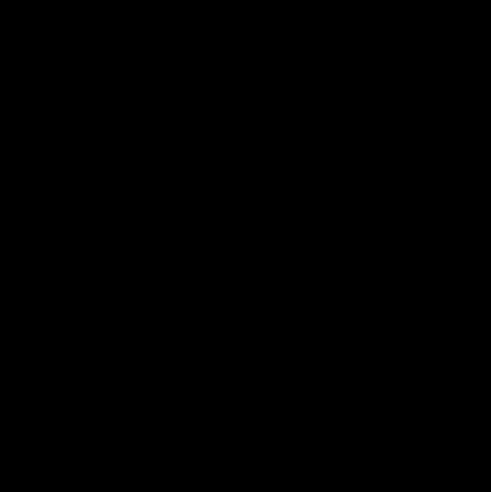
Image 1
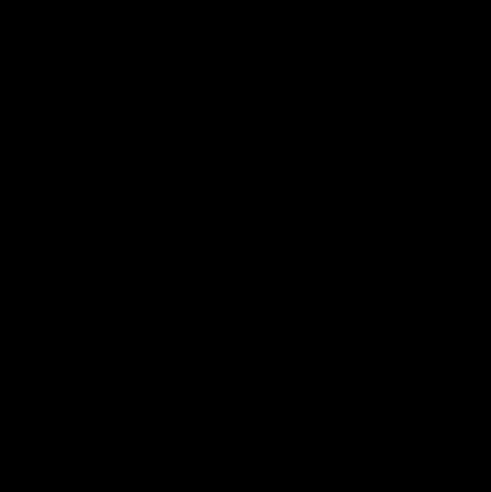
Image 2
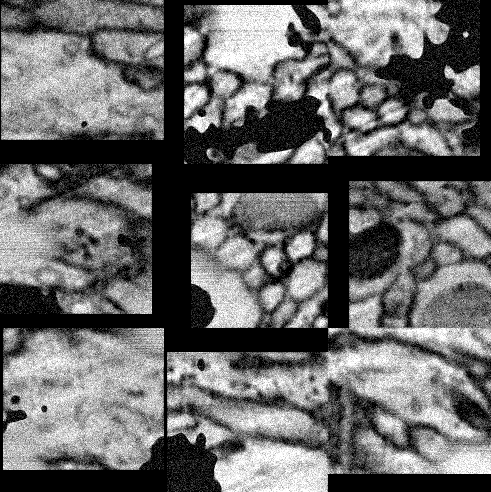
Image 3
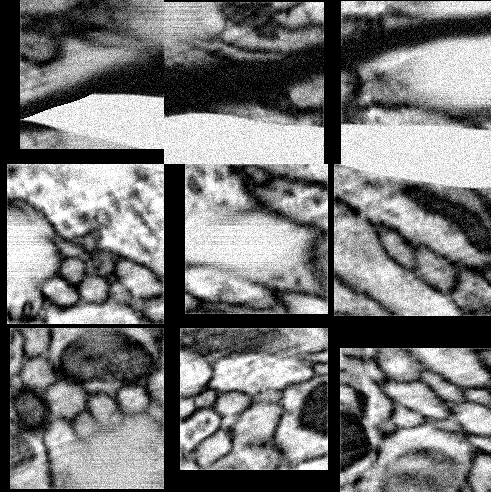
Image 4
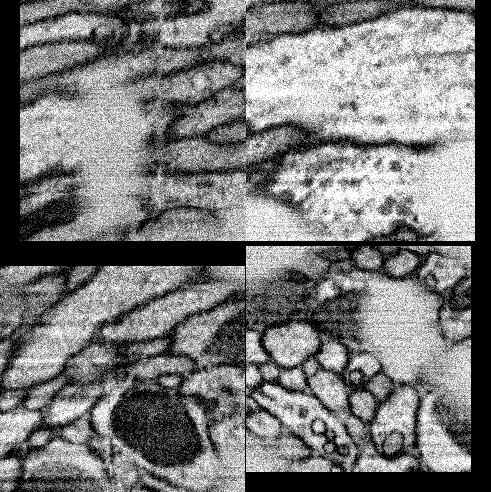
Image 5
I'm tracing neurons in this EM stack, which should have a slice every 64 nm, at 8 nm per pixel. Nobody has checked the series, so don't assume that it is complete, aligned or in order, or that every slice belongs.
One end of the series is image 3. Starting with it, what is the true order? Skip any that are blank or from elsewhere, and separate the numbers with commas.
3, 4, 5

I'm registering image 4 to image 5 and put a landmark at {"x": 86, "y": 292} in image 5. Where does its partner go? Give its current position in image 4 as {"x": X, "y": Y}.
{"x": 384, "y": 262}

